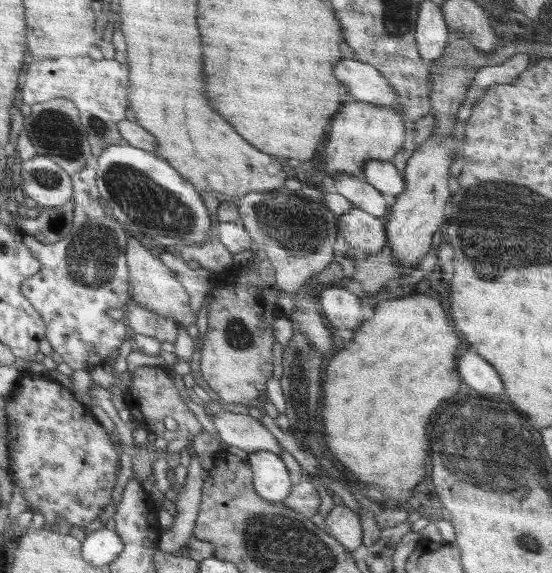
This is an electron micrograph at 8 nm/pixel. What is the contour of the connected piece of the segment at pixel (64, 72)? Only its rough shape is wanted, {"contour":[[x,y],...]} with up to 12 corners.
{"contour":[[62,56],[28,66],[22,100],[77,106],[95,160],[124,140],[128,63]]}

